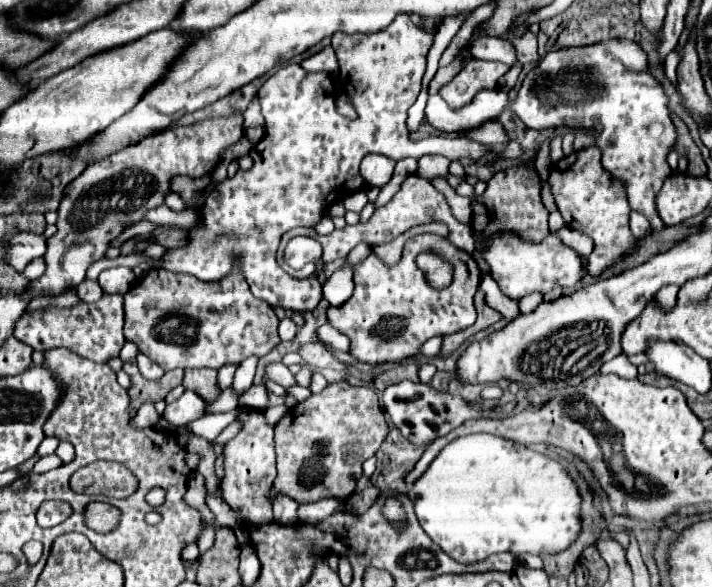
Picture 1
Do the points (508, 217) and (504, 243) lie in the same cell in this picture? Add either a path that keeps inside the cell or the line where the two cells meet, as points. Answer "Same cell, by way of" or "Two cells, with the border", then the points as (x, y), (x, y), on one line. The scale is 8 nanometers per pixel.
Two cells, with the border (489, 274), (489, 266), (483, 255), (489, 250), (489, 239), (491, 237), (501, 233), (512, 233), (517, 234), (526, 242), (540, 243), (551, 234)

